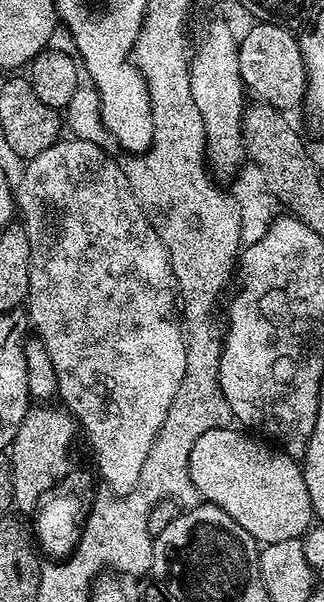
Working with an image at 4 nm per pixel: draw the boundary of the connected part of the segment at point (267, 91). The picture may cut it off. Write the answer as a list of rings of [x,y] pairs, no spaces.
[[[256,22],[240,38],[238,63],[244,86],[258,96],[260,102],[280,111],[298,108],[307,91],[307,72],[296,34],[278,22]]]

